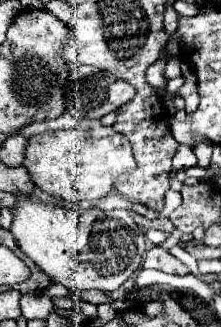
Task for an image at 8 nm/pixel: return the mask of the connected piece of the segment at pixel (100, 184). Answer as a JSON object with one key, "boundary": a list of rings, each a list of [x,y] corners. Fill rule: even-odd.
{"boundary":[[[81,119],[73,129],[33,135],[27,145],[23,167],[41,191],[81,207],[91,207],[97,199],[103,199],[113,191],[113,181],[119,175],[135,171],[135,159],[131,143],[123,133],[101,125],[99,119]]]}

